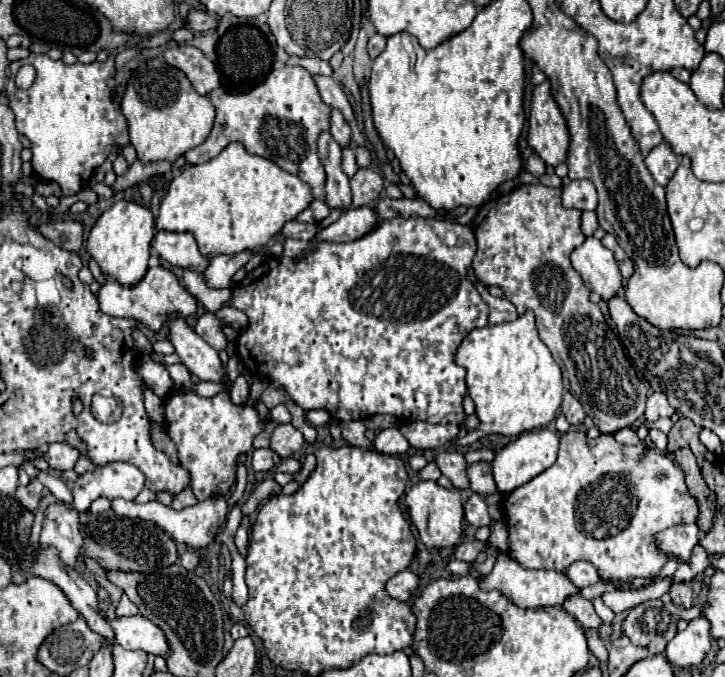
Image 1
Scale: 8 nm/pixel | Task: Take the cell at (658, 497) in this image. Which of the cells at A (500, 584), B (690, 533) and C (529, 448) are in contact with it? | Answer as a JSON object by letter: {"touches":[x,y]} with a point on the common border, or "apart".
{"A":{"touches":[531,569]},"B":{"touches":[663,530]},"C":{"touches":[540,472]}}

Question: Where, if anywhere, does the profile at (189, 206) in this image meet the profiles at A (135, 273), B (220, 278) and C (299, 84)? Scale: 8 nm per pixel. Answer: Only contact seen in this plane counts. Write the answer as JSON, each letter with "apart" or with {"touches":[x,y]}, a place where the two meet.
{"A":{"touches":[154,222]},"B":{"touches":[232,254]},"C":{"touches":[260,157]}}

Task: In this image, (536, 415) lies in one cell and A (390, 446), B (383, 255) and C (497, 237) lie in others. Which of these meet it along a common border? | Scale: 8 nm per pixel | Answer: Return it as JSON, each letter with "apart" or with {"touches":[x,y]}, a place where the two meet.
{"A":"apart","B":{"touches":[454,356]},"C":{"touches":[546,345]}}

